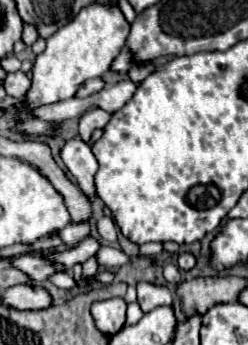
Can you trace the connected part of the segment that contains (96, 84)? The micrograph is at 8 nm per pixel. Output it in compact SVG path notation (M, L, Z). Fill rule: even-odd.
M92 78L92 80L84 82L84 86L80 86L80 90L78 90L78 96L80 96L80 98L92 96L92 94L100 92L104 86L106 86L106 82L104 82L102 78Z

